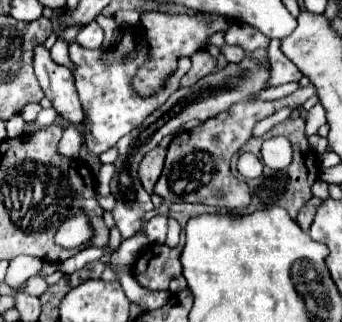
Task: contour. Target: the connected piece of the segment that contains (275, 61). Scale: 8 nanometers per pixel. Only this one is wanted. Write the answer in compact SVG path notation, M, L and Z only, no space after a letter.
M272 39L270 41L268 57L271 65L270 86L280 86L286 82L302 80L304 74L300 74L300 70L292 64L292 60L286 58L284 52L280 50L280 40Z

